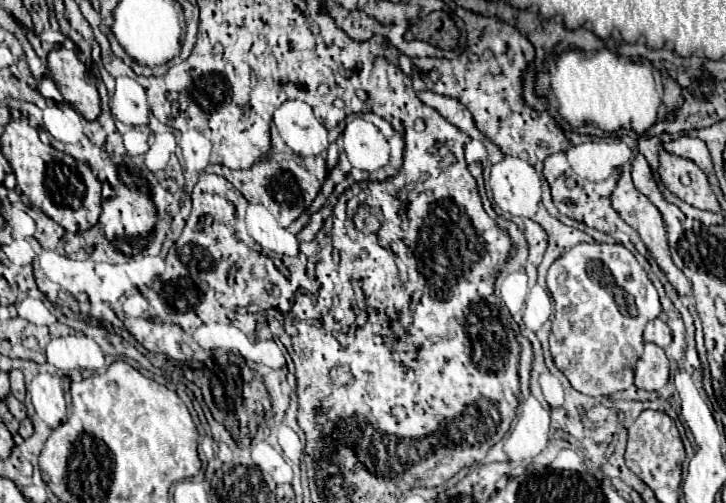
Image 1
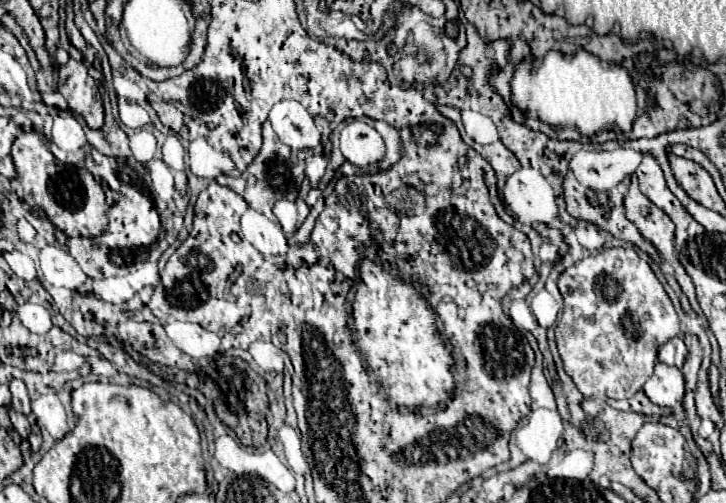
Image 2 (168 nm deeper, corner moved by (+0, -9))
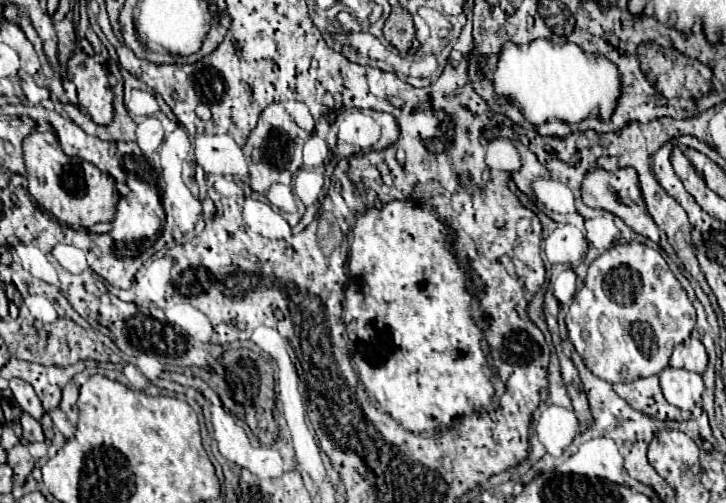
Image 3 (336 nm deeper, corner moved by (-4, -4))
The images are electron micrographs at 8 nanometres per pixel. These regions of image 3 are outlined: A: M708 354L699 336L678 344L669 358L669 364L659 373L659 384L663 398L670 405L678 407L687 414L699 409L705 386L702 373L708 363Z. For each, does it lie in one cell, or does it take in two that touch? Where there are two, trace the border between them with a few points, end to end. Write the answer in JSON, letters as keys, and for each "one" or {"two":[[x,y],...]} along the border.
{"A":{"two":[[668,366],[687,368],[701,374]]}}

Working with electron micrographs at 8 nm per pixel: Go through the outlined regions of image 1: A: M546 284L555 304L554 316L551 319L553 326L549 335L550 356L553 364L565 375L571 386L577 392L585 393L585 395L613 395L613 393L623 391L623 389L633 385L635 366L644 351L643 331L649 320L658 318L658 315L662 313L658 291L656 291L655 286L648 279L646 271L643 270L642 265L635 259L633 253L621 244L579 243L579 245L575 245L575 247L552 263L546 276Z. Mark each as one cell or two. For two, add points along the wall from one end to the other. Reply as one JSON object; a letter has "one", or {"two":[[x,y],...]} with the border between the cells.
{"A":"one"}

